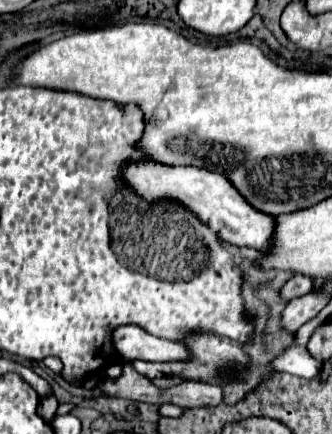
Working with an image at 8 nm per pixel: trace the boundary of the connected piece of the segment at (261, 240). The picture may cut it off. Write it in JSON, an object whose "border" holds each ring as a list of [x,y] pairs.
{"border":[[[138,162],[126,164],[124,176],[138,194],[150,200],[176,198],[178,202],[188,206],[204,224],[208,224],[224,242],[230,242],[238,248],[254,248],[262,254],[272,248],[276,218],[254,210],[254,206],[250,206],[246,198],[242,198],[242,194],[234,190],[234,186],[230,186],[230,180],[226,180],[224,174],[210,172],[198,166],[166,166],[160,162]]]}

